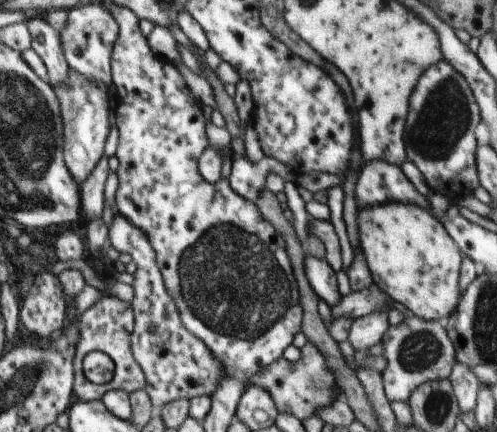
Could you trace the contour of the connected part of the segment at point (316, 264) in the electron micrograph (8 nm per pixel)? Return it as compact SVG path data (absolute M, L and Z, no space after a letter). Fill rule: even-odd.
M306 255L305 273L315 293L330 307L336 306L343 297L338 291L336 271L324 260Z

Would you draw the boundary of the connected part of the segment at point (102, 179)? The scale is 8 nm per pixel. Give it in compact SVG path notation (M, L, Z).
M103 156L88 180L81 184L82 210L85 210L88 220L102 216L105 203L104 184L106 184L109 174L108 160L108 157Z

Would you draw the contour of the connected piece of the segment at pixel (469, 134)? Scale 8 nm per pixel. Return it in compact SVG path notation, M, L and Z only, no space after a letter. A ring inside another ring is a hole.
M442 60L430 66L429 69L426 69L426 74L422 74L418 86L413 90L412 96L409 100L409 111L407 116L407 121L405 122L405 147L407 152L407 160L413 162L420 172L422 172L422 178L426 178L427 185L430 187L430 190L438 191L440 194L444 195L449 200L458 200L460 195L463 194L473 194L473 190L480 186L477 164L476 164L476 136L474 135L474 130L480 121L481 112L474 98L472 89L468 84L468 81L460 74L448 61Z

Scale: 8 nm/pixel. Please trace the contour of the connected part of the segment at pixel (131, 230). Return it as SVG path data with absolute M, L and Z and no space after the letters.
M120 211L113 214L108 244L118 252L128 252L136 263L135 282L131 286L134 298L131 300L136 313L136 328L132 334L133 357L141 365L148 383L145 391L149 394L154 412L170 401L181 398L212 396L218 388L224 373L224 365L214 356L209 346L192 334L182 324L176 303L168 294L161 267L150 239L145 232L135 227Z

